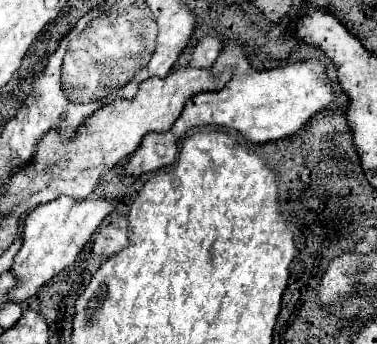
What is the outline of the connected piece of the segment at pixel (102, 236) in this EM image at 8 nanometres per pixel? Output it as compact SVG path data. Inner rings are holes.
M118 216L116 220L112 220L104 228L100 228L92 240L92 244L94 244L92 252L100 258L110 258L110 256L118 254L122 248L128 246L126 228L128 228L126 216Z

